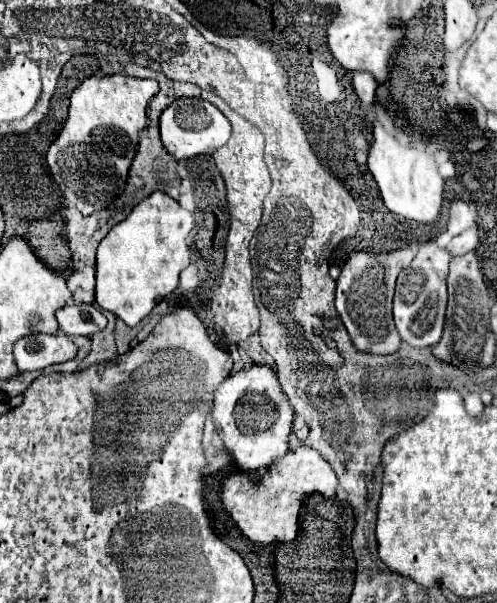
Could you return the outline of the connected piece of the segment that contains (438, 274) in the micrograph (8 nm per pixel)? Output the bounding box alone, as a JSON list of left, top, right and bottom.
[394,241,450,347]

